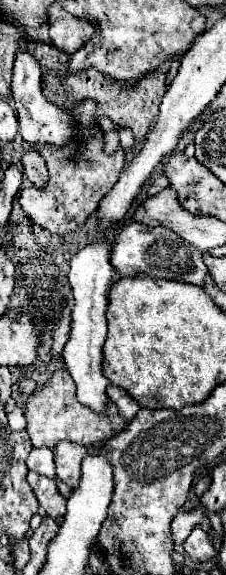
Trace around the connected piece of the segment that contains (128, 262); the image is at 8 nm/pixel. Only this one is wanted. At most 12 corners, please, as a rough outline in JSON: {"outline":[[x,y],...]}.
{"outline":[[130,221],[110,243],[120,277],[202,287],[202,251],[174,231]]}

